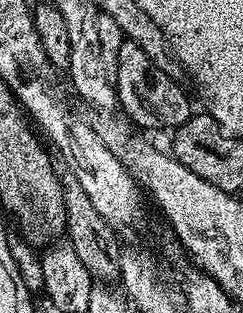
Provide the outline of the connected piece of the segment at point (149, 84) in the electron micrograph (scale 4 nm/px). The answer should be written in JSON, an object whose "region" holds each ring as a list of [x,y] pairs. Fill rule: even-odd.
{"region":[[[128,39],[123,40],[121,53],[117,53],[113,82],[118,106],[120,108],[123,106],[122,114],[136,128],[148,127],[151,131],[157,130],[158,127],[174,129],[186,122],[193,114],[186,93],[178,87],[180,84],[170,79],[157,65],[153,65],[153,61],[149,61],[149,56]]]}

